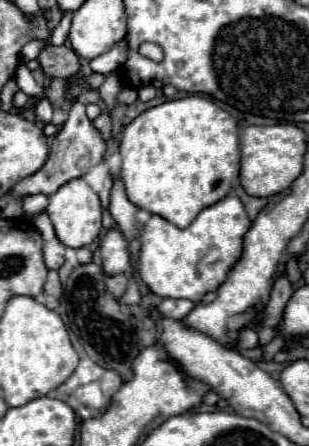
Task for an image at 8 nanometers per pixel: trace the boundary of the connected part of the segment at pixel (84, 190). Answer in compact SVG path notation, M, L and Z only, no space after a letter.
M75 178L51 194L47 214L53 222L57 238L69 248L89 246L101 232L101 200L83 178Z

